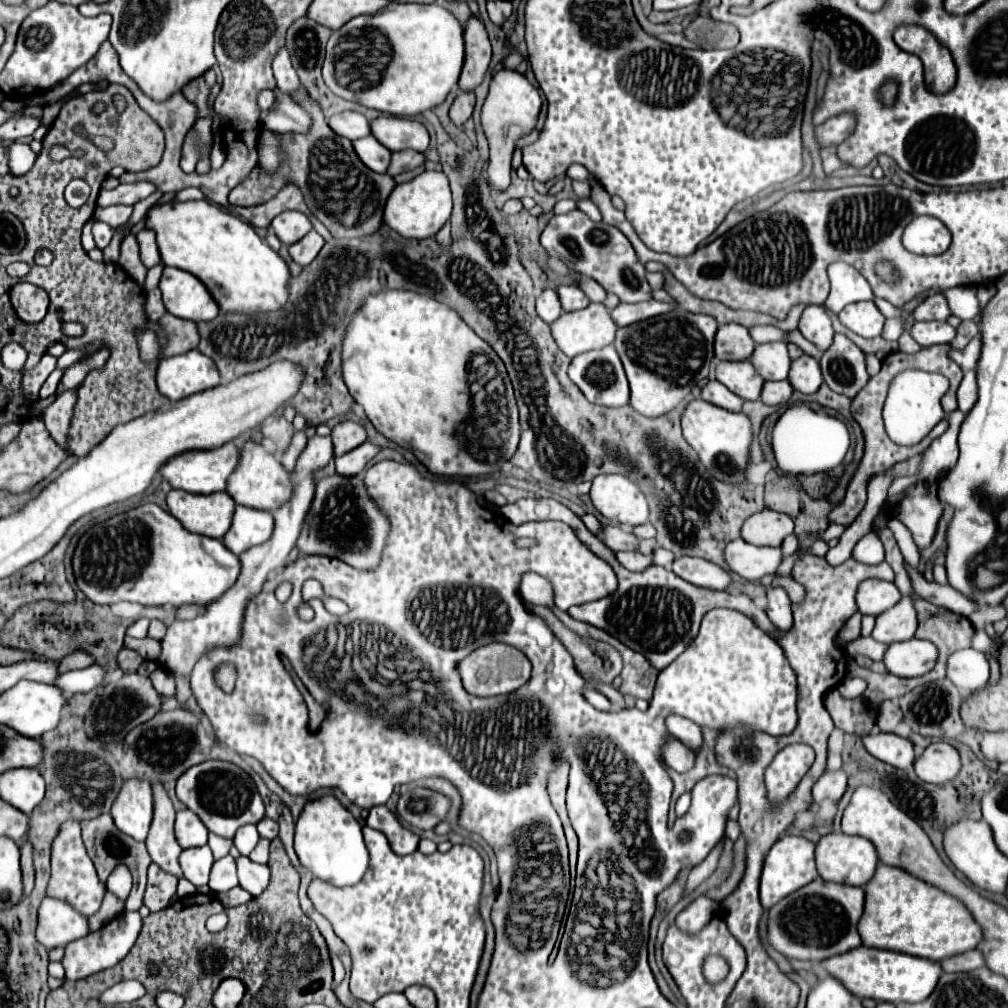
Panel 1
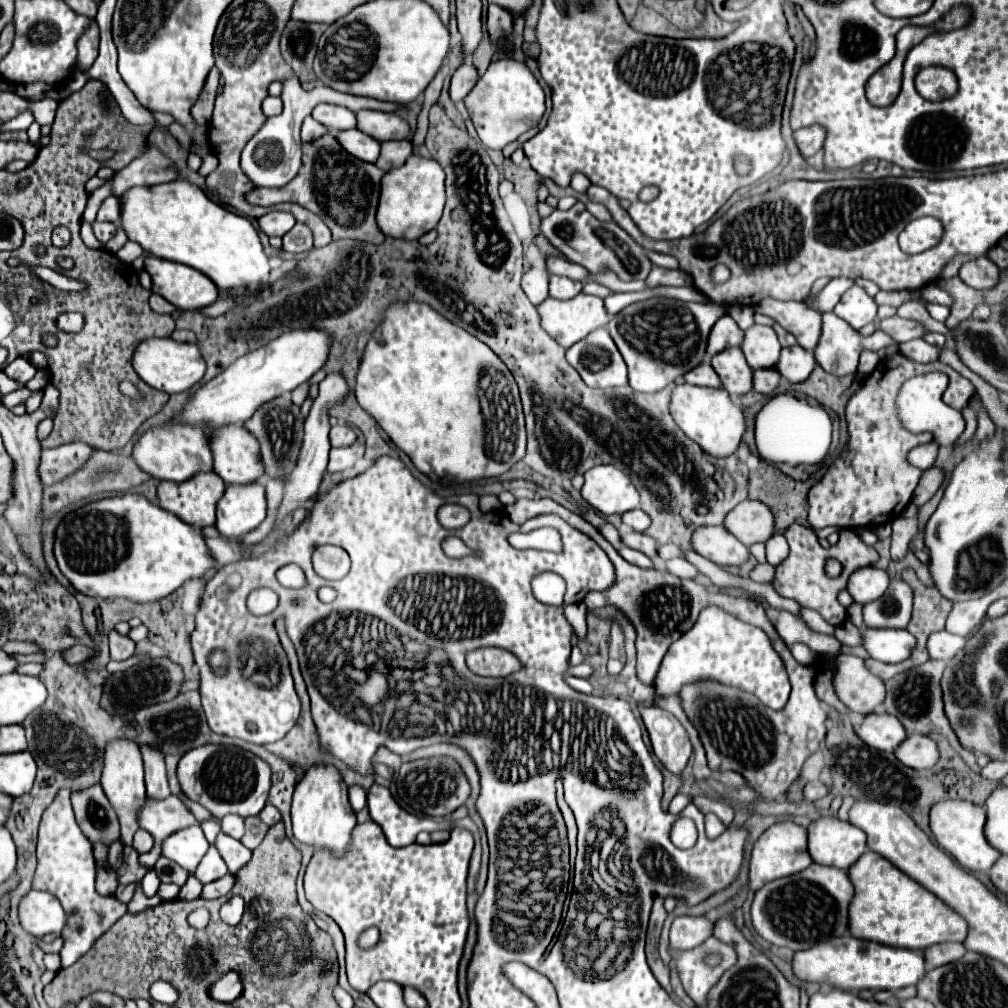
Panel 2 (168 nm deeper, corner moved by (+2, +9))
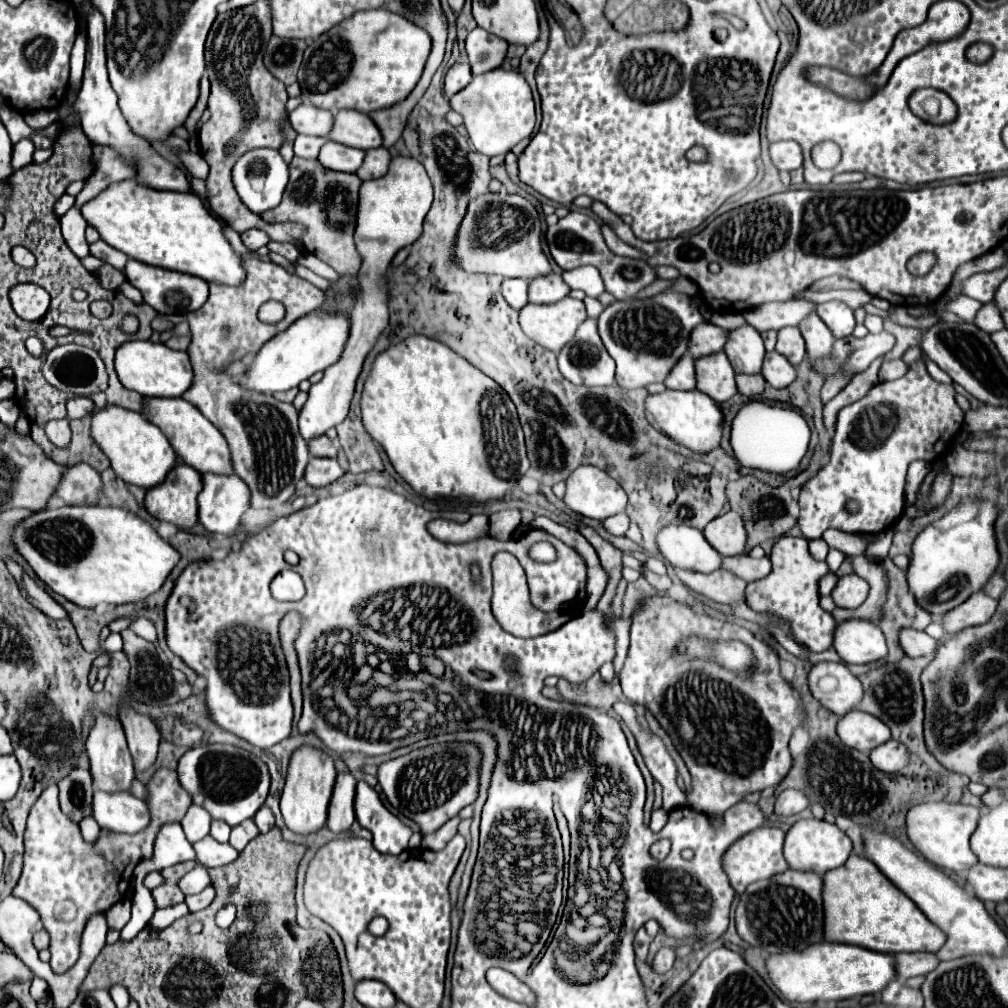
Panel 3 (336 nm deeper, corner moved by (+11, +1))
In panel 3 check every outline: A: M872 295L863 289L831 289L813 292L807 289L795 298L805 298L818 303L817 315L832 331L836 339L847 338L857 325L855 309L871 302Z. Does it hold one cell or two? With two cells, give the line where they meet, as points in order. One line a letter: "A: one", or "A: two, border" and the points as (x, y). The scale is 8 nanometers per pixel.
A: two, border (818, 303), (837, 299), (854, 309)

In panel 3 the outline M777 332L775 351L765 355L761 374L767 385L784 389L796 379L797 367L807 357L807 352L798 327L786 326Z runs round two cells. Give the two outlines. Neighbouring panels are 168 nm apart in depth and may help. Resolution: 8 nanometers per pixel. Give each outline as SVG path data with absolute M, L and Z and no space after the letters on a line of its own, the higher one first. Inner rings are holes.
M786 326L777 331L775 351L786 356L789 363L798 367L807 357L805 341L798 327Z
M776 351L767 352L761 374L767 385L776 389L784 389L796 379L797 367L789 363L786 356L781 356Z

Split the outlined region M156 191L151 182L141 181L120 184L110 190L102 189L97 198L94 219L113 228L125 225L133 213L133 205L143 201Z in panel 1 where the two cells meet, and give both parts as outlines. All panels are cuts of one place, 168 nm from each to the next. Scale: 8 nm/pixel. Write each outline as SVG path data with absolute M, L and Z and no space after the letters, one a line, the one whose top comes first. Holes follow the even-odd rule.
M141 181L132 182L131 184L120 184L110 190L100 190L97 205L101 208L119 204L133 206L149 197L154 191L156 191L156 188L151 182Z
M111 205L107 208L96 207L94 219L105 222L113 228L125 225L133 213L133 206Z

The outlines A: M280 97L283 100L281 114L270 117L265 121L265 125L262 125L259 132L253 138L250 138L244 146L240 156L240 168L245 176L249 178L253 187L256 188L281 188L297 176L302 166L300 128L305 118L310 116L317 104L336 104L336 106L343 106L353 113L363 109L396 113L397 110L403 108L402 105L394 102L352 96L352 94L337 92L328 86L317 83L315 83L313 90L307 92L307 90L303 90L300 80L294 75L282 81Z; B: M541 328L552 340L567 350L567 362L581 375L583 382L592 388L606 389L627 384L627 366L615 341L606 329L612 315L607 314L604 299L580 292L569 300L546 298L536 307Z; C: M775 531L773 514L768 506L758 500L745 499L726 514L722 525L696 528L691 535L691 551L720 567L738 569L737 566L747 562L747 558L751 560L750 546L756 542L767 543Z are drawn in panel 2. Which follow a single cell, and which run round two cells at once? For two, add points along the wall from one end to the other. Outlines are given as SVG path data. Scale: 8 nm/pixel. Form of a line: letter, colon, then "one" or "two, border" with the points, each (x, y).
A: one
B: two, border (605, 327), (597, 327), (568, 347)
C: two, border (722, 524), (729, 532), (749, 547)

